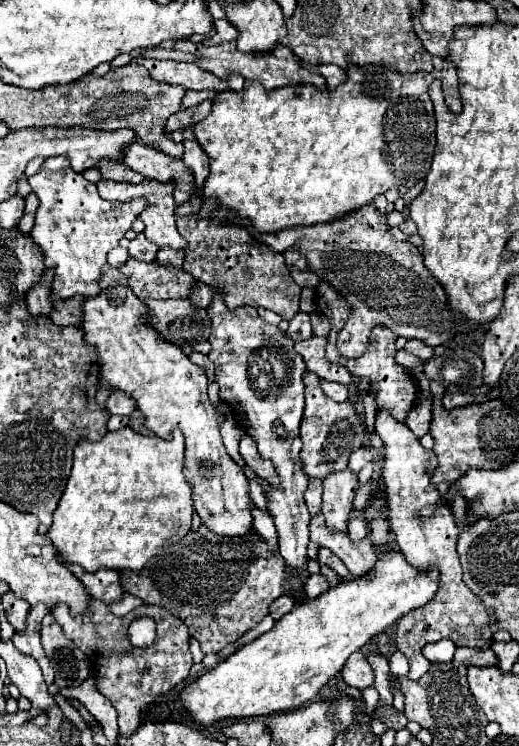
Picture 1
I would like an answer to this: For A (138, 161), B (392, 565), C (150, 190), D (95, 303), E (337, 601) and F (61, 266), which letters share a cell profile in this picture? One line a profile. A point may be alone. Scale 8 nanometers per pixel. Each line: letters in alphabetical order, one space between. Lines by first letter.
A
B E
C
D
F

